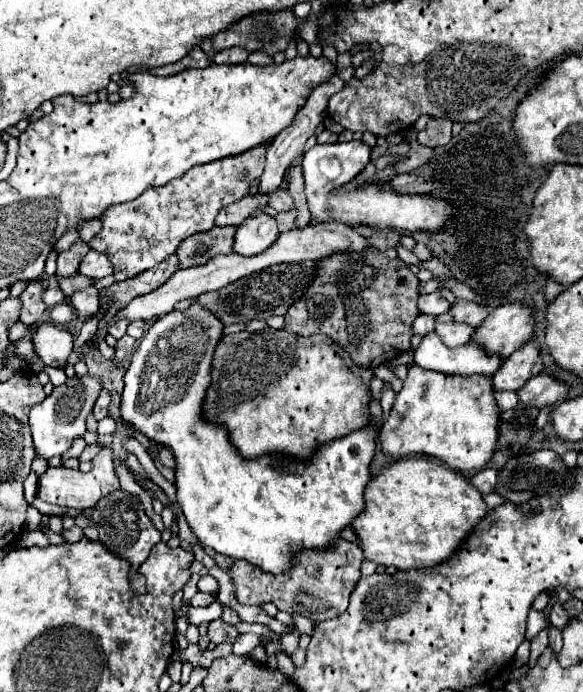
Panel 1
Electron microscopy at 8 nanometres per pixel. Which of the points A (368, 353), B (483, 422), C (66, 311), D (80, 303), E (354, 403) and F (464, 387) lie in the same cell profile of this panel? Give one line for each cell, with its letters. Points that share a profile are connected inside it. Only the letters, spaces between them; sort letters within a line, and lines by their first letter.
A
B F
C
D
E

